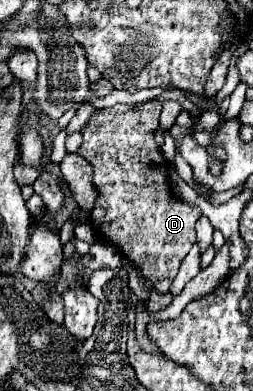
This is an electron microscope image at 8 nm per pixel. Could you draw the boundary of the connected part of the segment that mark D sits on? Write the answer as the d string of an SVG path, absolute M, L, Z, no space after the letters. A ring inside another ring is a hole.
M157 100L145 102L141 108L131 108L129 104L115 104L113 108L99 110L89 118L85 128L81 130L83 142L77 154L83 156L93 166L93 186L97 190L97 198L95 208L89 214L89 224L97 240L113 246L137 270L141 270L151 290L165 294L173 278L177 276L183 258L195 244L195 222L199 220L201 212L197 206L191 206L189 202L181 200L171 188L169 182L171 166L165 160L161 148L153 140L153 132L159 128L159 114L161 114L161 102Z

